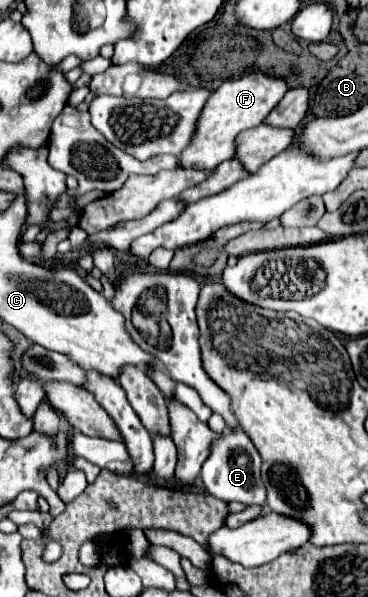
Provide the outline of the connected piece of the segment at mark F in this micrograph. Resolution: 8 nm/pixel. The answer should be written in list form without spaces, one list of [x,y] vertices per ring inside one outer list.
[[[249,72],[235,80],[225,80],[207,100],[203,112],[199,114],[195,140],[179,154],[179,168],[213,170],[223,160],[229,160],[235,152],[235,138],[241,130],[259,126],[265,116],[277,106],[285,96],[287,84],[281,78],[269,78],[261,72]]]

